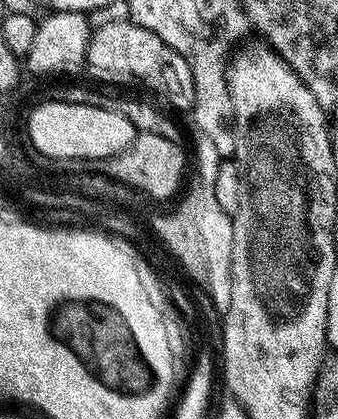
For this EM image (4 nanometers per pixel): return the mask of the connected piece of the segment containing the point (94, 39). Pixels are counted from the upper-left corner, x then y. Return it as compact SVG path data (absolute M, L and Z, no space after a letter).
M124 18L117 19L114 23L105 23L101 28L94 30L89 37L89 48L85 63L101 79L110 79L113 83L142 83L153 91L158 91L171 106L177 111L192 112L195 101L195 81L191 77L191 69L187 61L171 45L167 45L155 33L143 29L139 24L126 21Z

